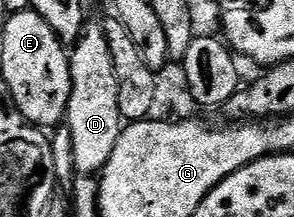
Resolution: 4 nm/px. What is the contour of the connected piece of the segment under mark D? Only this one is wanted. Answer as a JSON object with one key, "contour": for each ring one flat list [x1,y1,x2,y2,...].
{"contour":[[86,24,85,32,72,46,69,70,71,95,67,124,71,143,75,143,75,168,81,175,97,175,111,159,111,151,115,151,115,143,123,128,115,63,111,59,111,47,107,47,104,24]]}

